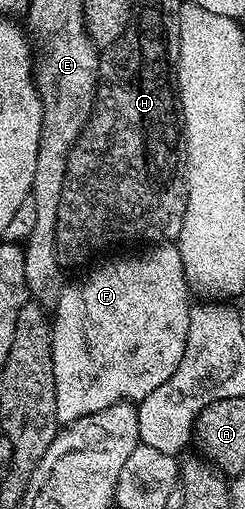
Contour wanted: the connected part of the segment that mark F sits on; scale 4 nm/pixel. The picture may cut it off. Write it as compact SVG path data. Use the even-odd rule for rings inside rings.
M161 243L141 251L141 255L112 259L60 288L50 319L57 424L73 423L115 403L146 398L158 385L170 381L178 361L182 361L192 307L179 246Z

